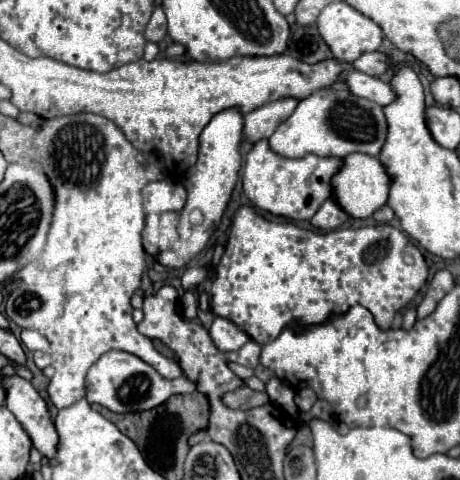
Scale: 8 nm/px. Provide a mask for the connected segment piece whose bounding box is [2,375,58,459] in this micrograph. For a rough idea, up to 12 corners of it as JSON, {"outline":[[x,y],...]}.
{"outline":[[18,375],[2,377],[6,407],[44,457],[58,433],[46,401]]}

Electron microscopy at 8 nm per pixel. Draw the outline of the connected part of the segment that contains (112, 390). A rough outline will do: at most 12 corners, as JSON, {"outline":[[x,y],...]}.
{"outline":[[112,349],[86,375],[86,399],[114,413],[192,393],[140,357]]}

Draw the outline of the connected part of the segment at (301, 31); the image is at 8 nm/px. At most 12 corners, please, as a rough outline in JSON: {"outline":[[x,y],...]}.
{"outline":[[316,25],[298,27],[288,53],[304,63],[334,59]]}

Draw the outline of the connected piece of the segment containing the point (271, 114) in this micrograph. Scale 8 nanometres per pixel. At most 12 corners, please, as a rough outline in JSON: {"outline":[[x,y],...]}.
{"outline":[[298,99],[266,103],[244,117],[250,143],[270,137]]}

